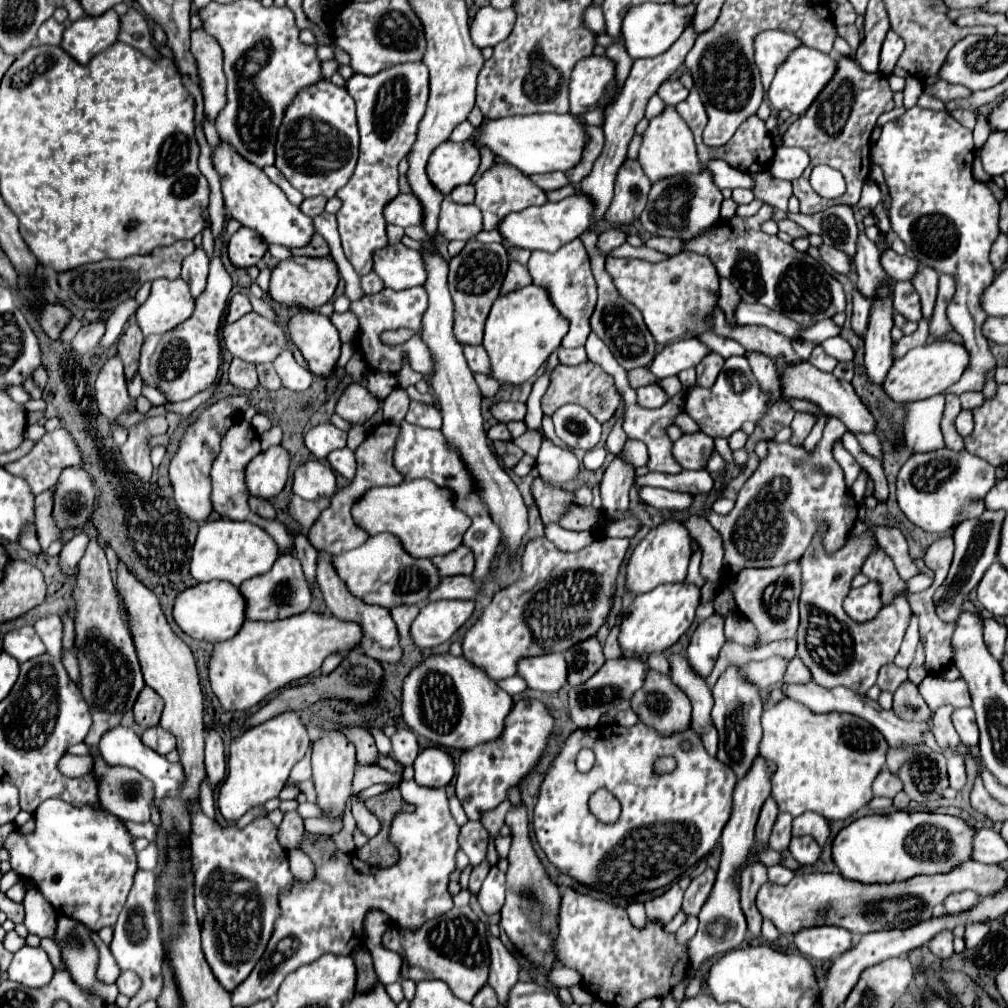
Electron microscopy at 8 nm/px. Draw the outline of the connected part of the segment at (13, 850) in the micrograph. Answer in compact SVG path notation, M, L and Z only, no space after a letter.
M64 800L42 802L34 812L34 820L36 826L32 832L22 834L20 828L14 828L4 842L4 848L10 852L12 870L34 884L58 914L72 916L74 920L88 924L94 932L98 932L102 926L114 926L134 884L134 874L138 872L134 838L124 822L100 806L74 806Z

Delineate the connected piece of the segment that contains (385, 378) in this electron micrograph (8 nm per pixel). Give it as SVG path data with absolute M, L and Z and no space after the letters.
M370 372L370 376L368 376L368 390L372 394L376 394L378 398L384 400L394 388L396 388L396 376L394 374Z

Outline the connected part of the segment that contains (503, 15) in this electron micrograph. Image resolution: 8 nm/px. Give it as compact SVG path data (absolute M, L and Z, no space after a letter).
M484 6L476 12L476 16L472 20L472 26L470 26L472 42L480 50L488 48L488 46L496 46L498 42L508 38L510 30L512 30L512 24L514 24L512 8L496 10L492 6Z

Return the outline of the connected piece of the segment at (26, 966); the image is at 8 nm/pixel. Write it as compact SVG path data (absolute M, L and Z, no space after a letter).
M22 946L16 954L14 960L8 968L8 978L12 982L30 986L30 988L42 988L48 984L54 976L54 966L48 960L48 954L44 948L32 948L32 946Z

